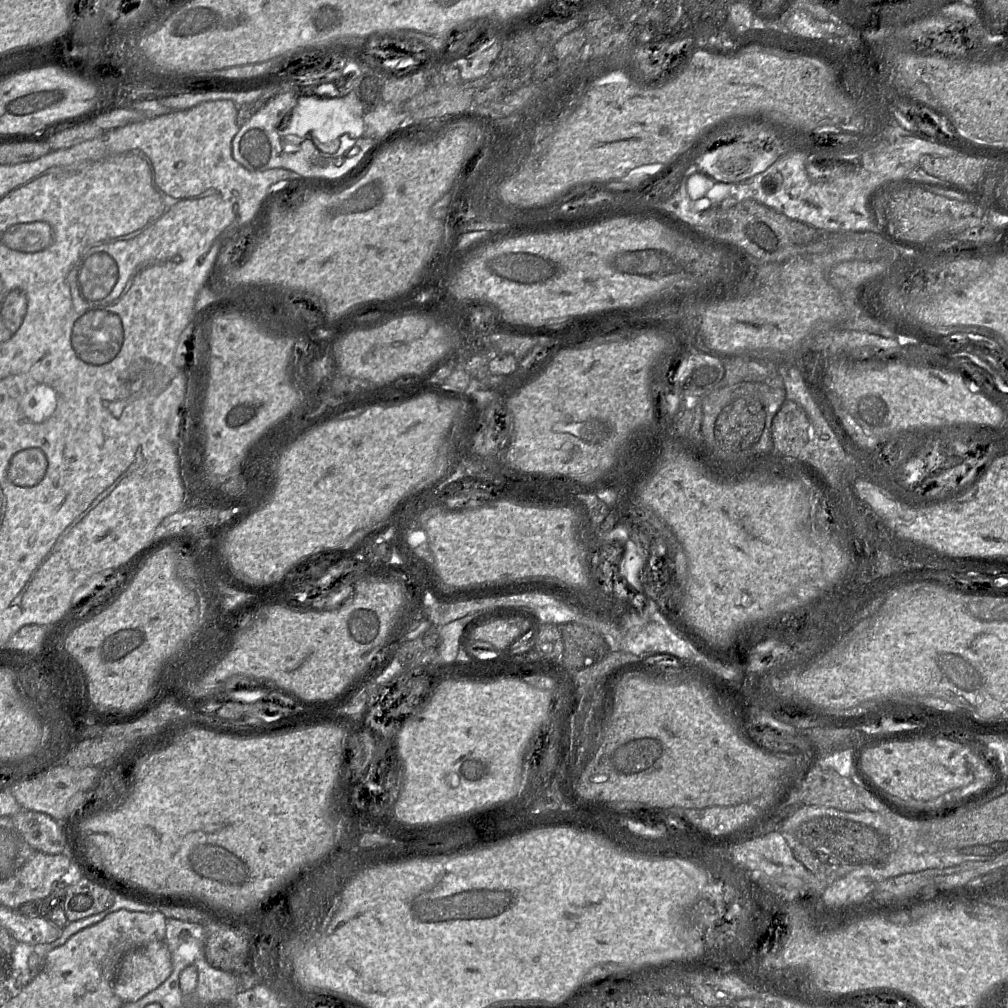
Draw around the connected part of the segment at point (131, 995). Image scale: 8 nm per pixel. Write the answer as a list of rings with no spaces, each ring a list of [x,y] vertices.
[[[154,941],[123,956],[114,980],[114,993],[123,1003],[136,1002],[159,987],[171,972],[167,945]]]

